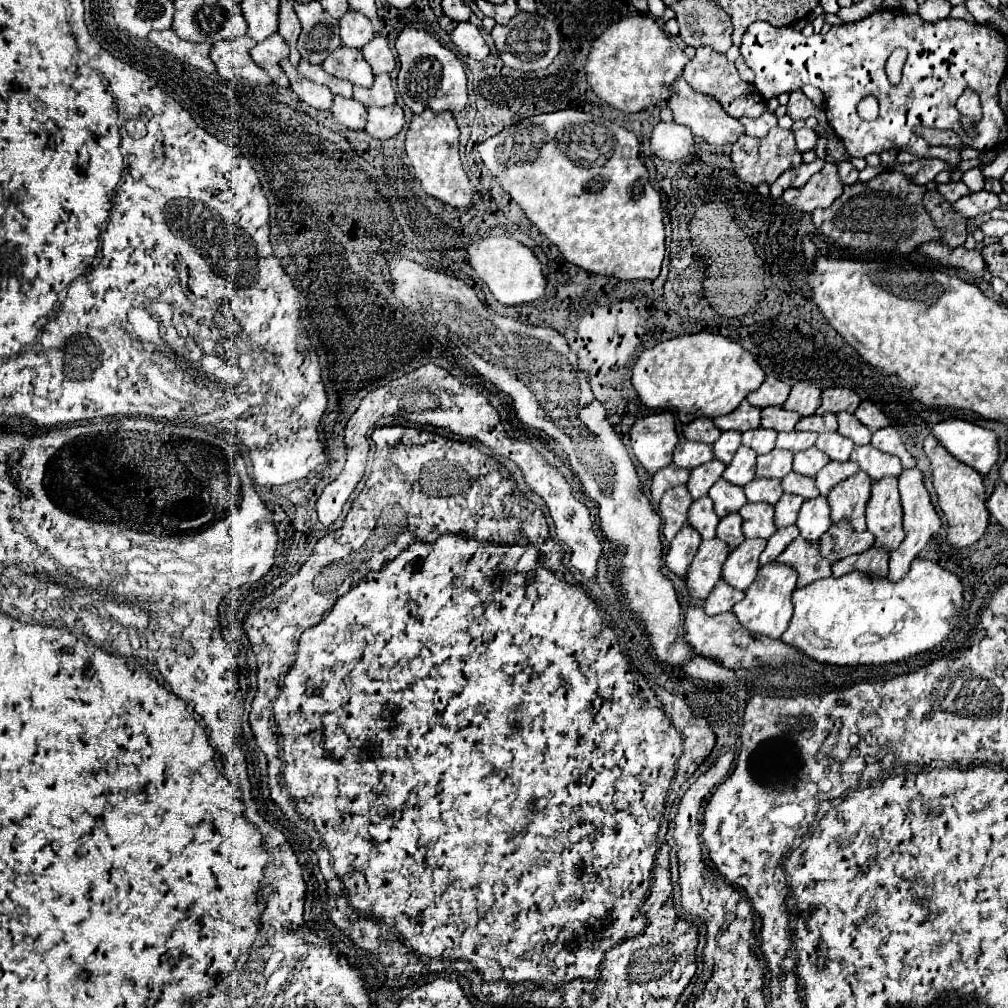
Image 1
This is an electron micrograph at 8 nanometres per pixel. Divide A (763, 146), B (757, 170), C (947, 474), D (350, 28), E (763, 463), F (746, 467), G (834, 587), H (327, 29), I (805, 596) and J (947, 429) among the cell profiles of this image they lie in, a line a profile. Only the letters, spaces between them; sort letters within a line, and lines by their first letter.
A B
C
D
E
F
G I
H
J

